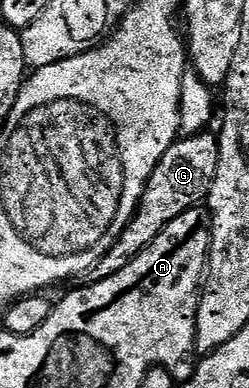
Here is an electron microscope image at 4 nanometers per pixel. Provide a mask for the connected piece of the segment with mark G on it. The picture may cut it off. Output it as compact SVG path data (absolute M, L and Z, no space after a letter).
M203 130L196 136L183 135L175 140L152 170L146 189L138 199L138 208L134 211L134 216L126 224L125 230L118 235L118 240L90 269L89 279L102 280L106 276L116 274L116 270L128 266L130 259L140 254L140 250L144 250L144 246L152 242L152 238L156 238L156 234L160 234L160 230L168 226L172 218L184 214L184 210L201 205L209 193L217 169L218 138L213 131L210 133L210 130Z

